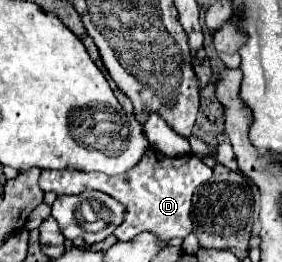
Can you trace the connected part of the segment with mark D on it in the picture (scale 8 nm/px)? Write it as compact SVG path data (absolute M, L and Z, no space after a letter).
M148 148L148 154L140 158L140 162L120 176L106 176L100 172L78 172L78 170L42 170L40 188L44 192L56 194L80 194L84 190L100 190L116 198L122 206L126 206L124 222L114 230L118 240L130 240L144 230L154 232L160 240L184 238L192 232L190 220L190 202L194 190L212 178L212 168L208 168L198 156L186 154L180 158L166 156L164 152L156 152Z

